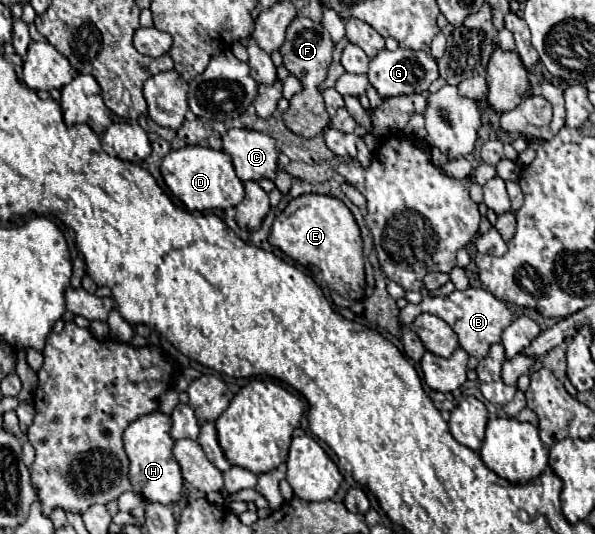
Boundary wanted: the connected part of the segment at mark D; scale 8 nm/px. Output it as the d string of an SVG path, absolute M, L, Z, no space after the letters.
M185 146L181 150L171 150L161 162L161 174L167 188L189 208L189 210L225 210L237 206L245 192L243 182L237 178L229 154L205 146Z

